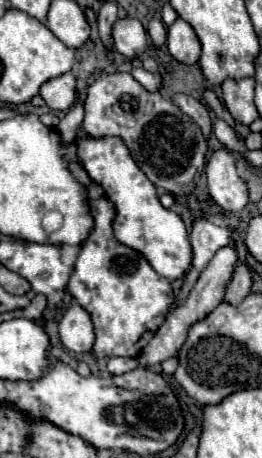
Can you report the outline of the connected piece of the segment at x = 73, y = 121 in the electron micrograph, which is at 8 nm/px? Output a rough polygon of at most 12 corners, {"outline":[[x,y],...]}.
{"outline":[[84,91],[60,119],[58,133],[64,145],[72,145],[84,117]]}

